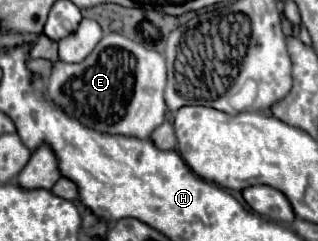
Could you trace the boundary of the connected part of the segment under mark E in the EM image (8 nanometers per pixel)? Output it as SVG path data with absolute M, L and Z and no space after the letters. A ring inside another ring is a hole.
M107 33L97 47L81 63L61 63L53 65L53 71L47 79L47 97L63 109L69 117L81 121L85 127L95 129L107 135L125 135L137 139L149 139L153 129L159 127L165 119L165 59L155 49L147 49L119 33Z

